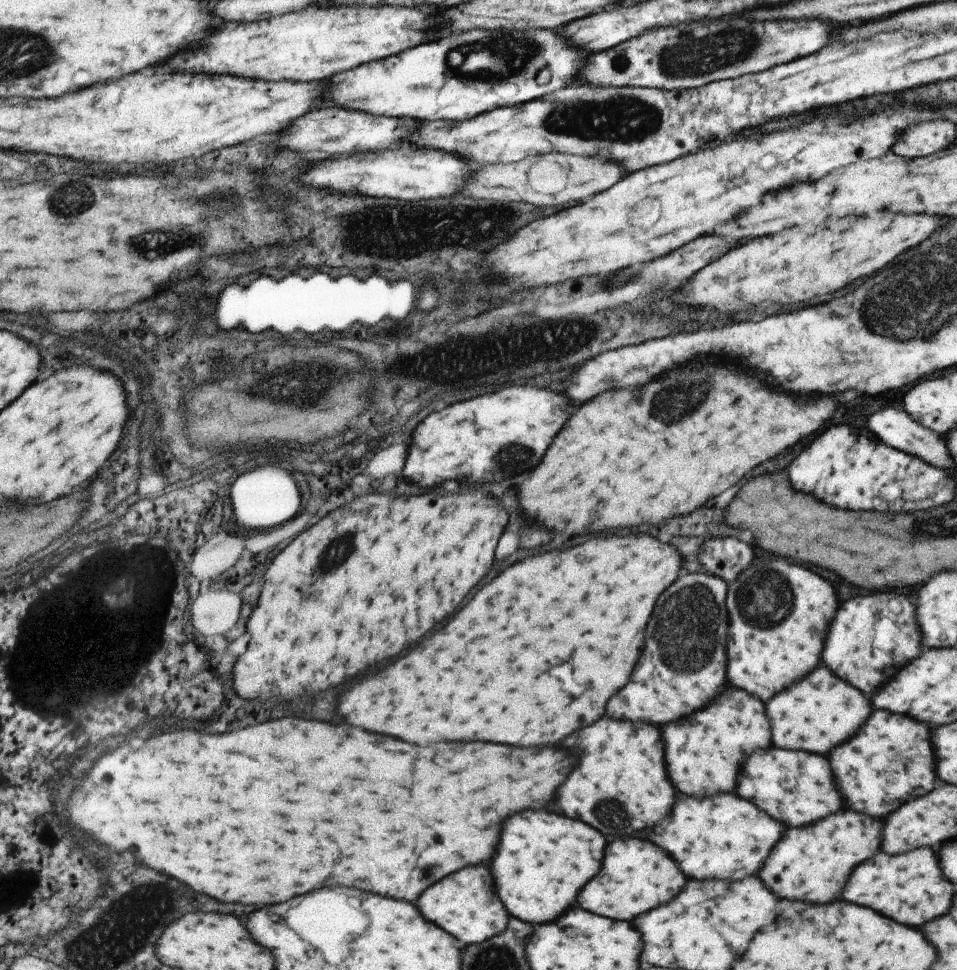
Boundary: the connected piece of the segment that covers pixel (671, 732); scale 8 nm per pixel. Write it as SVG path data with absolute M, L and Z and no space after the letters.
M725 690L719 694L713 704L707 708L693 712L691 716L677 720L675 724L665 724L661 728L661 742L663 752L665 752L665 764L667 764L667 774L679 792L695 798L709 798L719 792L735 792L735 776L739 766L749 758L751 752L755 750L765 750L769 748L769 720L765 716L765 709L762 702L755 700L753 696L745 694L743 690Z

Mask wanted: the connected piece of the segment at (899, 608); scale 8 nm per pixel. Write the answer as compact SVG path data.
M875 592L843 602L827 630L823 664L843 682L871 696L875 688L921 654L919 644L923 636L915 614L913 602L897 592Z

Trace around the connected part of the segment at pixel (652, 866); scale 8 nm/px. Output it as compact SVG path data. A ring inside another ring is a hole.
M625 838L607 844L599 876L585 884L577 902L583 910L595 912L599 916L631 922L635 916L645 914L659 904L667 904L671 898L675 898L683 884L683 874L661 848L649 840Z

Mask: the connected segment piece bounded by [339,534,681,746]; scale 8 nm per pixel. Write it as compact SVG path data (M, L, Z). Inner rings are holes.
M639 534L639 536L607 536L607 538L591 538L575 548L569 550L559 550L559 552L541 552L541 554L533 554L509 568L505 568L497 578L493 578L491 582L487 582L479 592L475 592L475 596L471 596L471 600L457 610L449 622L439 628L437 632L433 632L429 638L423 640L423 644L419 644L419 648L411 648L411 652L407 652L407 656L395 660L393 664L389 664L387 668L383 668L379 674L361 680L357 686L353 686L347 694L343 694L343 706L339 706L339 712L355 726L359 728L367 728L369 732L379 732L379 734L387 734L387 736L395 736L413 744L429 744L429 742L469 742L469 740L485 740L485 742L499 742L499 744L509 744L509 746L553 746L559 744L567 734L575 732L581 726L593 724L605 710L607 700L611 698L611 694L615 694L621 686L627 684L629 674L641 654L643 648L643 630L647 624L647 618L655 606L657 596L667 588L667 584L671 584L677 578L677 572L681 568L681 558L675 550L675 546L671 544L661 544L659 540L655 540L653 536L647 534ZM573 656L577 656L577 668L585 670L581 672L581 676L591 676L593 684L583 684L583 694L585 696L571 696L571 694L555 694L555 706L553 708L537 708L537 702L541 700L533 700L533 696L529 698L529 684L535 684L537 678L545 672L549 672L555 664L567 662Z

